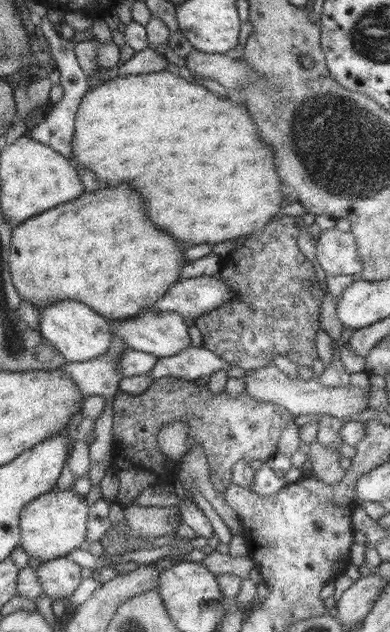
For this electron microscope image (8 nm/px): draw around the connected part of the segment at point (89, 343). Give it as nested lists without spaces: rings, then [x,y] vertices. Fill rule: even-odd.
[[[60,300],[40,310],[40,328],[44,340],[52,344],[67,362],[84,362],[104,355],[112,344],[112,324],[86,304],[76,300]]]

